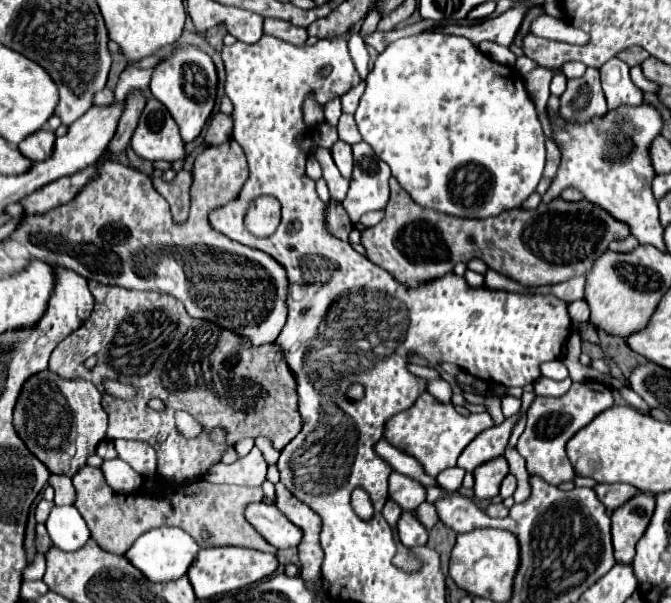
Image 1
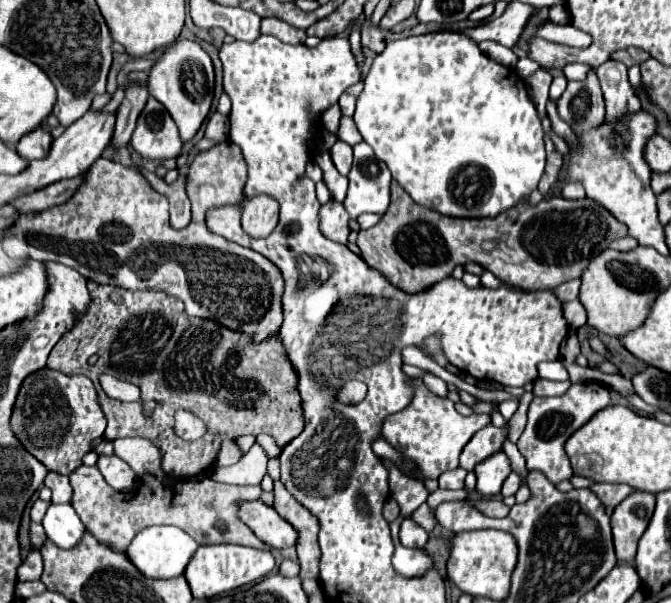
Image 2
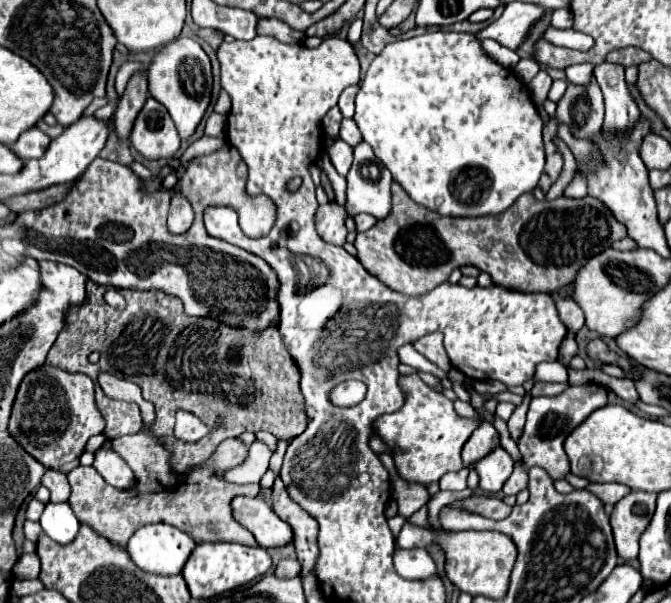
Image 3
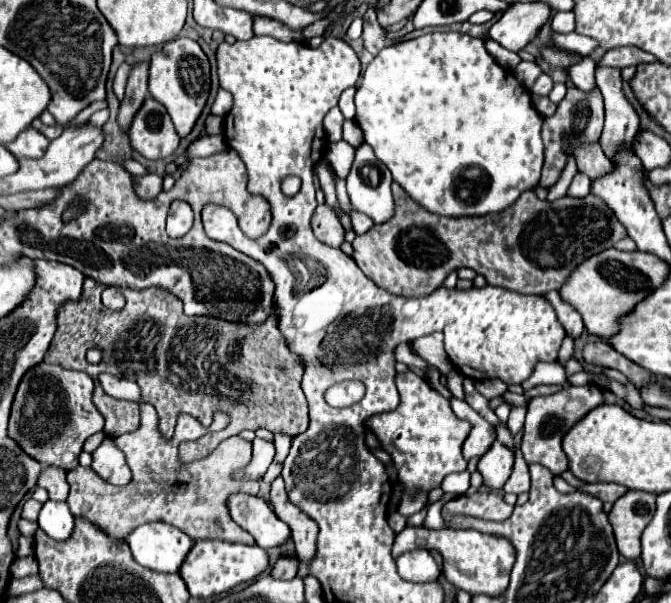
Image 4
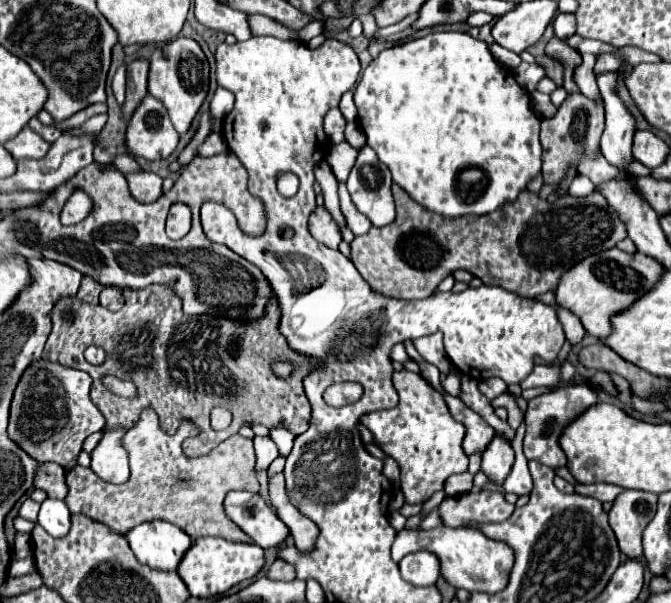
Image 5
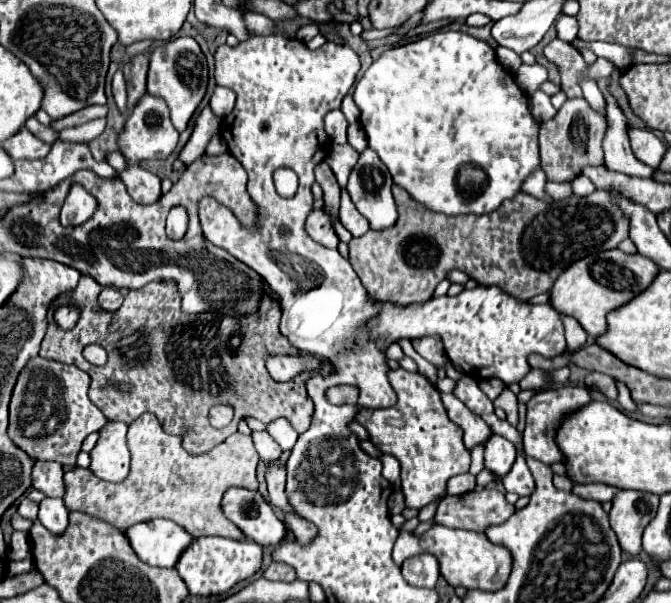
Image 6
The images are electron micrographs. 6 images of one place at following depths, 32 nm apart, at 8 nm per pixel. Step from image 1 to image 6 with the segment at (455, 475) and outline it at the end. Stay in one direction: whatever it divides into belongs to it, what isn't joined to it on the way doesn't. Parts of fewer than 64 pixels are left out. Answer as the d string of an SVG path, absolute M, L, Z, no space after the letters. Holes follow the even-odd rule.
M460 474L448 482L448 494L464 494L476 488L476 476Z

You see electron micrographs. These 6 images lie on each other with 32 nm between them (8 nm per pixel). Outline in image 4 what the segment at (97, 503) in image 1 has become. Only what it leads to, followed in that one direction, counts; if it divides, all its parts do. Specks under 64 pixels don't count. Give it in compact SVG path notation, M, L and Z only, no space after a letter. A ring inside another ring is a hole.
M142 412L140 426L134 432L128 432L118 438L118 446L126 454L128 466L132 470L132 480L126 486L114 486L104 482L92 468L72 468L68 472L70 494L66 498L70 512L74 516L84 516L110 536L124 540L128 532L146 522L168 522L184 530L192 540L220 538L226 542L254 544L252 536L244 532L230 516L226 508L226 498L232 492L258 494L256 480L236 480L232 474L242 470L252 460L252 442L232 436L224 440L212 454L204 460L192 460L184 464L178 458L178 444L183 435L193 435L194 431L203 431L203 426L190 415L181 414L172 438L166 438L158 430L156 412Z

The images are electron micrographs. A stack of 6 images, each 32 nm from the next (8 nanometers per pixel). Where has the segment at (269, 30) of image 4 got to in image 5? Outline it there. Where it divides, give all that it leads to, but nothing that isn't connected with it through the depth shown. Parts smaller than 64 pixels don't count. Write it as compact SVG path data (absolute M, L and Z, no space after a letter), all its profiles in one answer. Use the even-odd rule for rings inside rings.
M250 14L248 22L252 24L252 34L254 36L258 34L258 36L276 36L276 38L282 38L282 40L298 40L298 32L296 30L284 28L284 24L272 20L268 16Z

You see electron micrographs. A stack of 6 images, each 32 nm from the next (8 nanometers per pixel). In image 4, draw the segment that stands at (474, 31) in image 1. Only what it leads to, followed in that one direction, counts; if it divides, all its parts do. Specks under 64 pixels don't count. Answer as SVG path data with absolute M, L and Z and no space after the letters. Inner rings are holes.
M518 2L508 8L490 28L490 38L500 46L520 52L552 18L552 6L544 2Z

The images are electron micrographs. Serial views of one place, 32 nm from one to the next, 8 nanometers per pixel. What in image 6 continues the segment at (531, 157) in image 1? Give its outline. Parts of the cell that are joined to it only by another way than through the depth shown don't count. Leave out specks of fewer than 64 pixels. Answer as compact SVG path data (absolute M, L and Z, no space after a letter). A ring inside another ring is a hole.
M440 30L438 34L430 34L426 38L414 40L414 42L404 44L404 46L394 46L394 48L382 52L382 56L376 62L372 62L372 66L364 72L364 76L356 84L354 102L362 112L360 124L366 132L368 146L380 156L380 160L384 162L384 166L392 174L394 182L400 184L402 188L406 188L414 200L418 200L420 204L424 204L426 208L430 208L434 212L442 212L446 216L494 212L504 200L514 198L518 194L524 178L540 166L540 146L538 146L538 128L540 126L530 114L528 96L514 82L514 74L498 62L494 48L490 48L486 42L482 42L478 38L472 38L466 32Z

